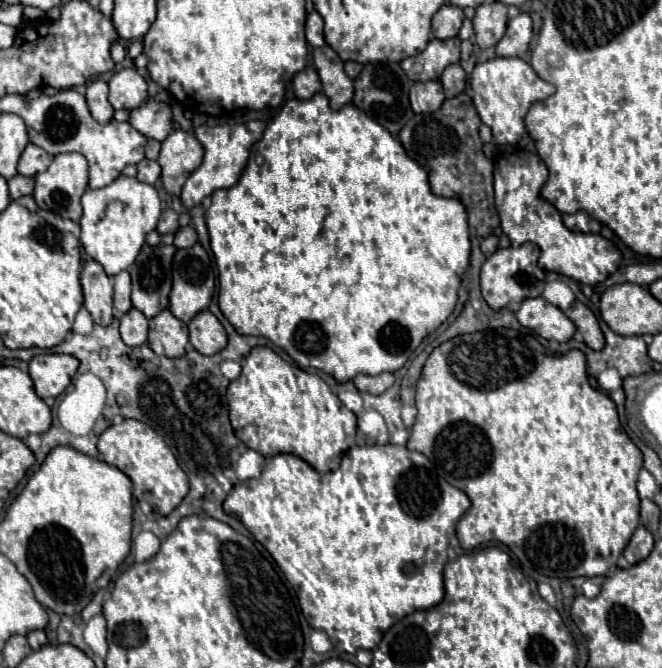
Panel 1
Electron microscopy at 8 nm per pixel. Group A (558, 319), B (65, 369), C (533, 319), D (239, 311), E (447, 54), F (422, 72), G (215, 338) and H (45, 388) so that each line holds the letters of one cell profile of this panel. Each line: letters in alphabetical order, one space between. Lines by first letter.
A C
B H
D
E F
G

